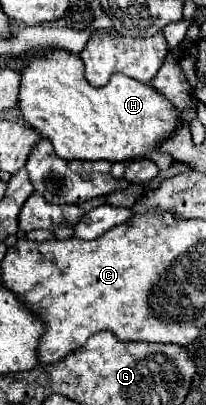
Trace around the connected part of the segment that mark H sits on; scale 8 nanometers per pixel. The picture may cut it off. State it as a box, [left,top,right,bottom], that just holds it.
[20,51,180,163]

